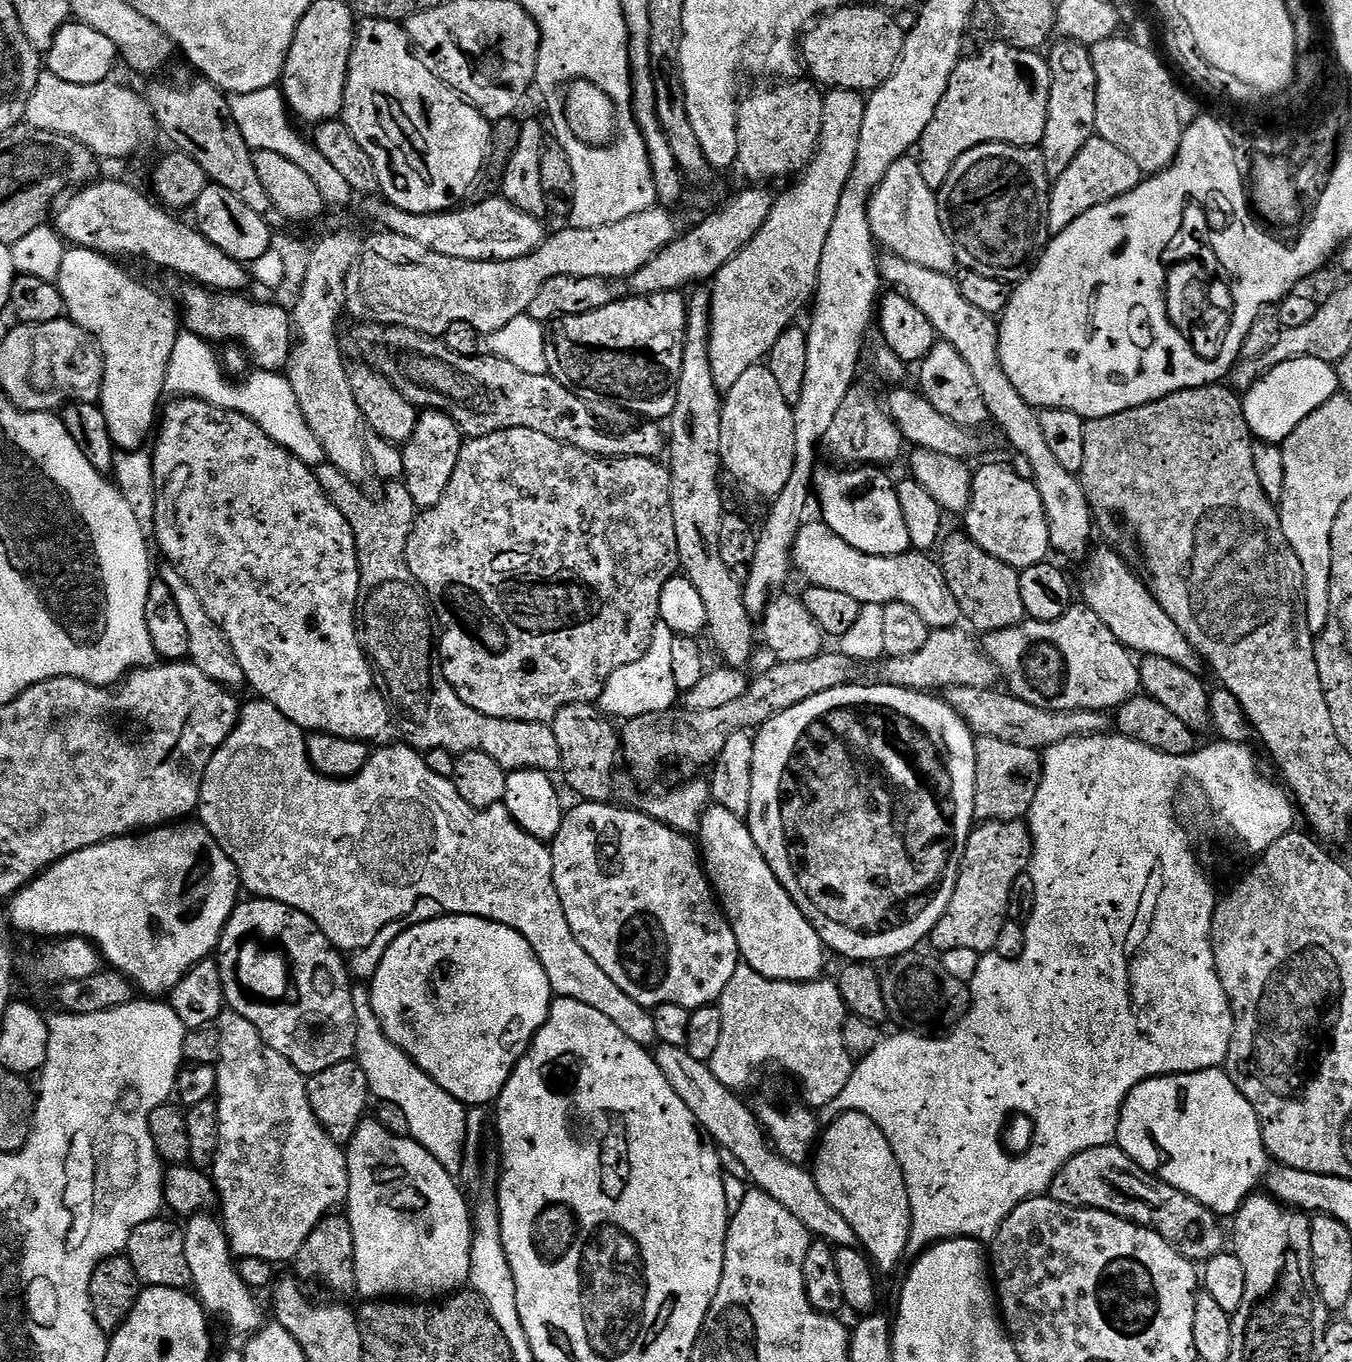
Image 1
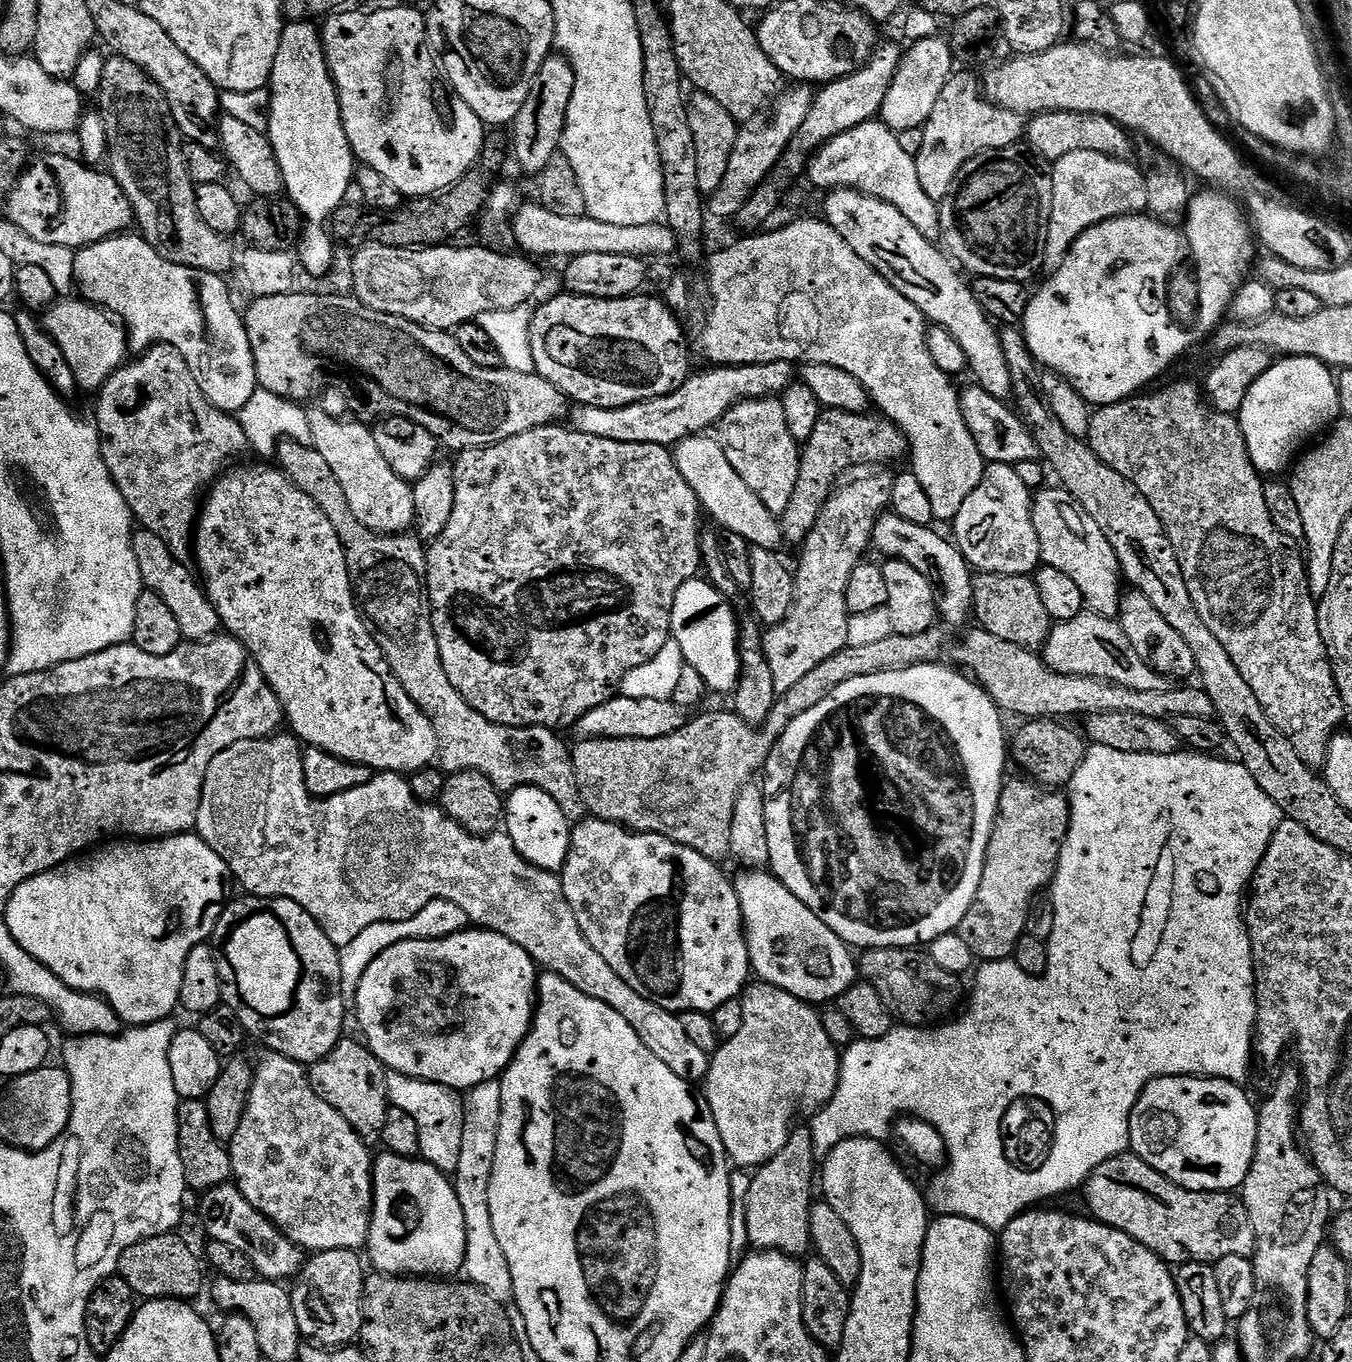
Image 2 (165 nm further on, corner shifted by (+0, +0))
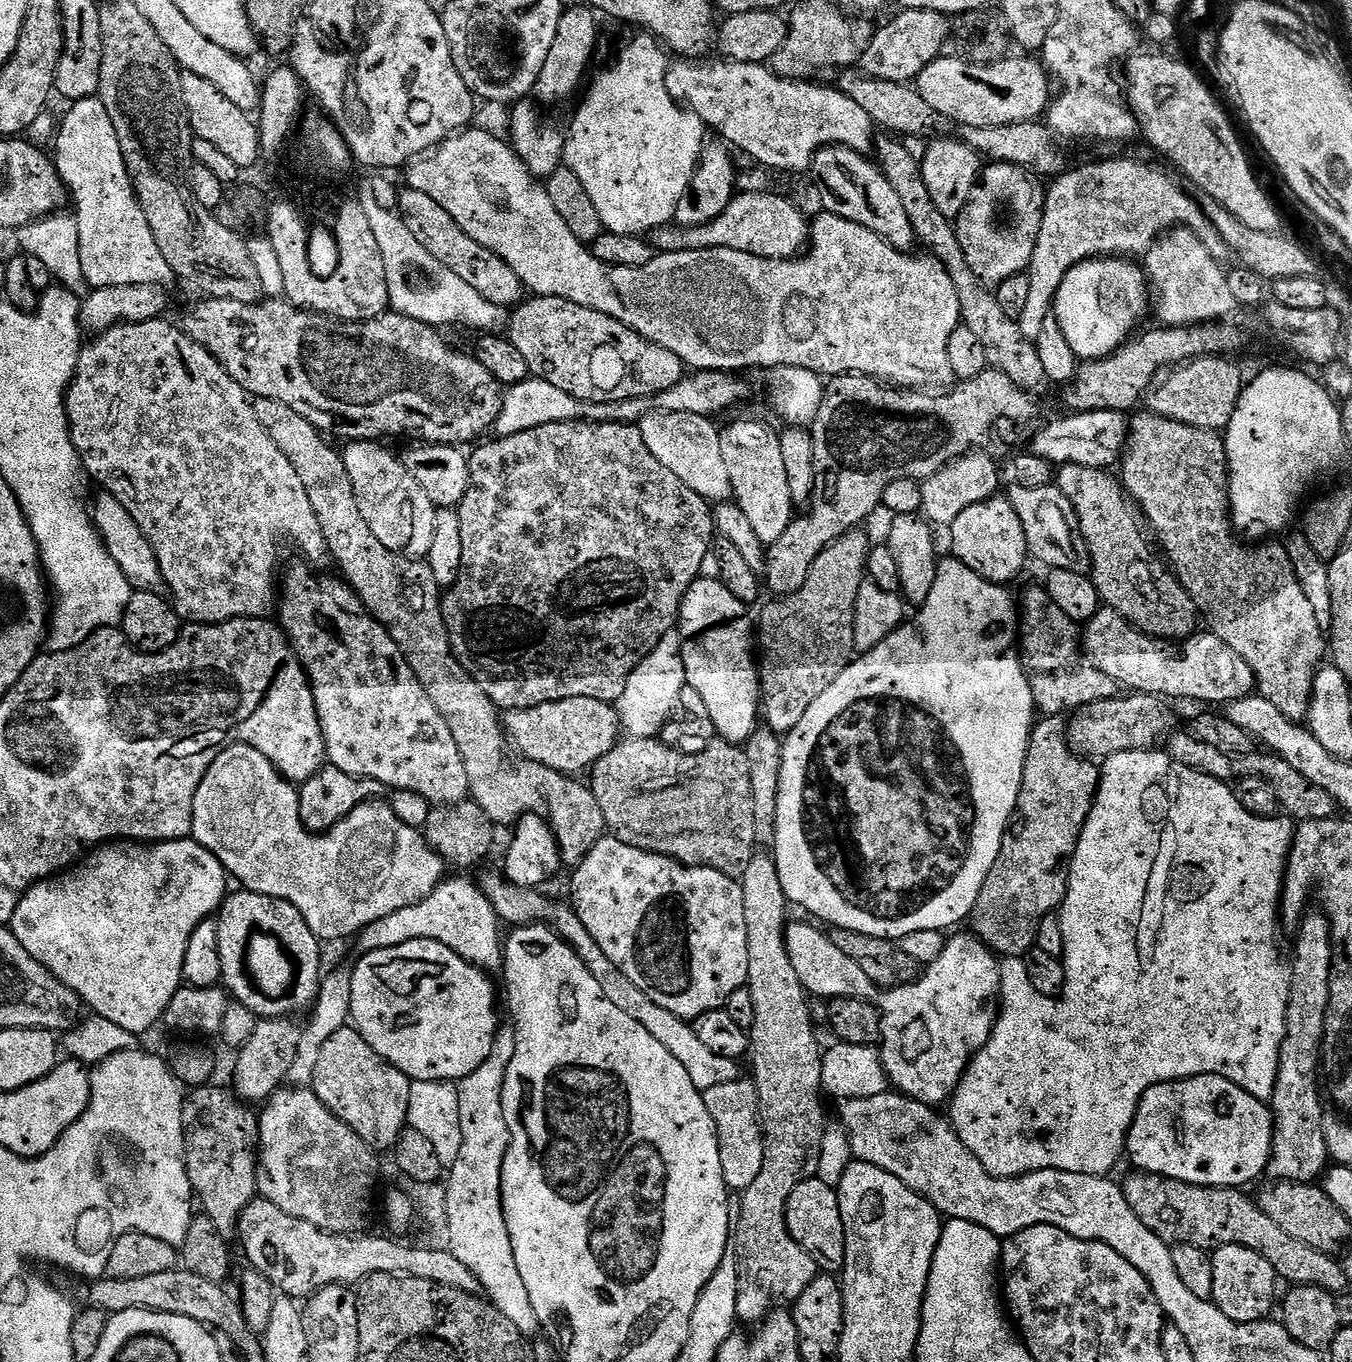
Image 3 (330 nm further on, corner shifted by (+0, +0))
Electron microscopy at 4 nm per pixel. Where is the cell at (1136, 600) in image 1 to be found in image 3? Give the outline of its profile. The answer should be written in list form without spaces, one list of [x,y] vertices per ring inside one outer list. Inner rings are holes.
[[[1055,486],[1046,488],[1008,488],[1006,499],[1012,503],[1018,518],[1022,518],[1022,530],[1026,530],[1026,542],[1031,559],[1041,560],[1045,569],[1061,568],[1087,573],[1092,566],[1086,542],[1082,538],[1082,530],[1078,526],[1078,518],[1074,514],[1074,506],[1066,494],[1062,494]]]

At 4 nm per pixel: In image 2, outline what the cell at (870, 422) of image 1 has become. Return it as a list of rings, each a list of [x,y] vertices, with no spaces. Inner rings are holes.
[[[872,470],[869,471],[872,472],[869,476],[860,476],[857,480],[850,481],[849,484],[842,485],[841,483],[824,501],[812,527],[812,533],[802,545],[804,553],[800,556],[800,565],[794,568],[795,588],[788,616],[769,627],[762,636],[762,647],[766,654],[766,662],[770,664],[770,674],[774,674],[774,686],[777,693],[788,692],[798,682],[802,682],[802,678],[806,678],[806,674],[810,674],[814,666],[822,666],[826,658],[848,647],[850,613],[847,608],[847,586],[851,582],[852,571],[865,559],[864,551],[870,548],[876,521],[892,502],[894,476],[893,473],[884,471],[888,470]]]

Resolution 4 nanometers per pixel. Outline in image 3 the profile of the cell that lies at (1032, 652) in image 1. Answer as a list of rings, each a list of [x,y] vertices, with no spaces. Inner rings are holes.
[[[1101,606],[1082,628],[1082,652],[1091,667],[1102,670],[1102,674],[1110,674],[1125,689],[1136,694],[1159,696],[1172,700],[1197,700],[1200,706],[1227,706],[1235,700],[1241,700],[1256,692],[1256,675],[1250,666],[1222,638],[1218,638],[1211,630],[1200,630],[1185,640],[1157,640],[1155,636],[1147,636],[1138,628],[1133,628],[1122,614],[1107,606]]]

